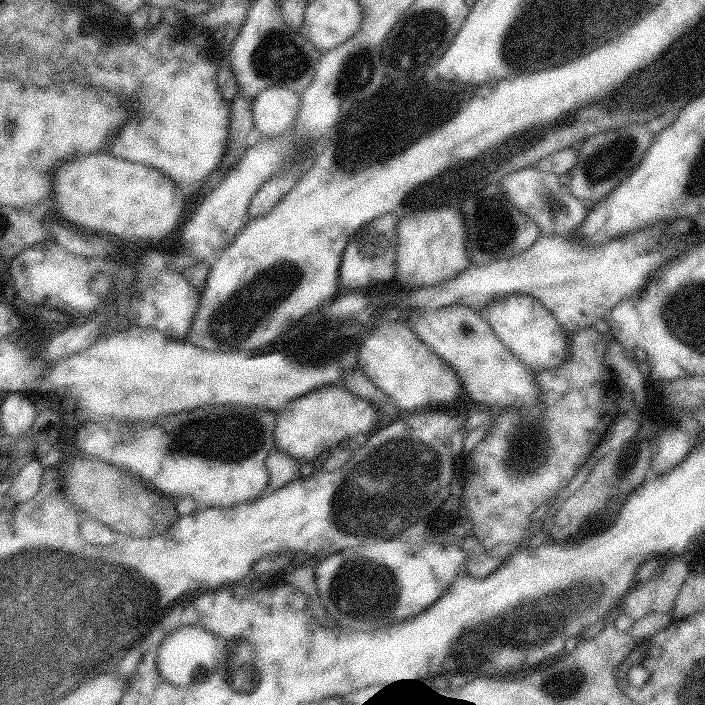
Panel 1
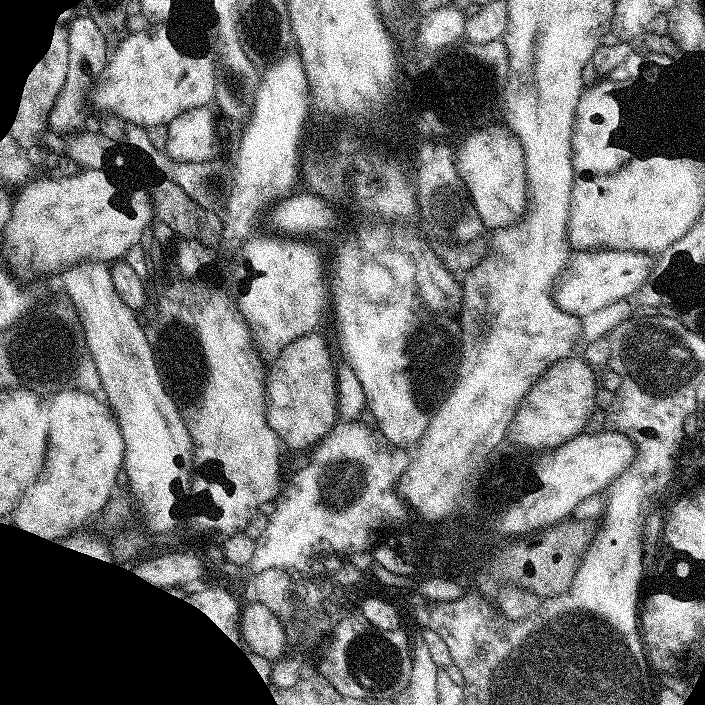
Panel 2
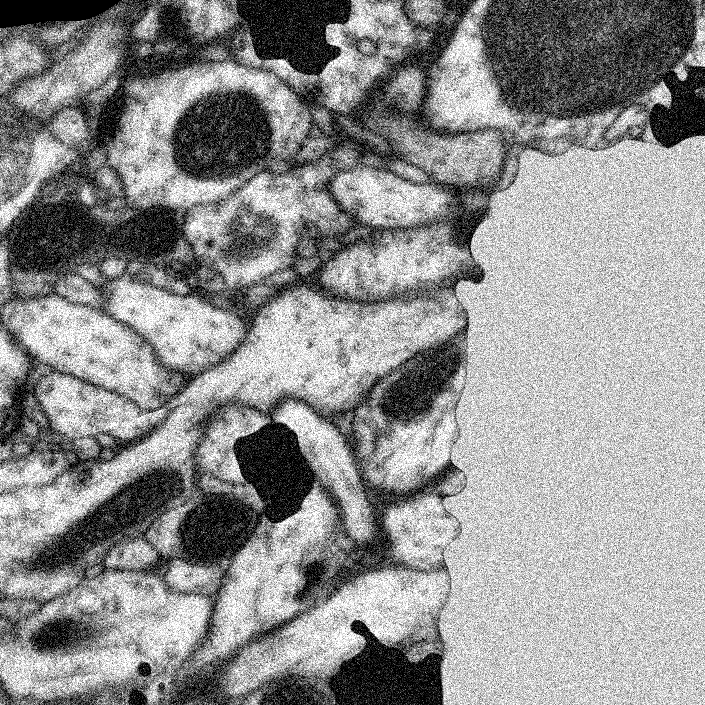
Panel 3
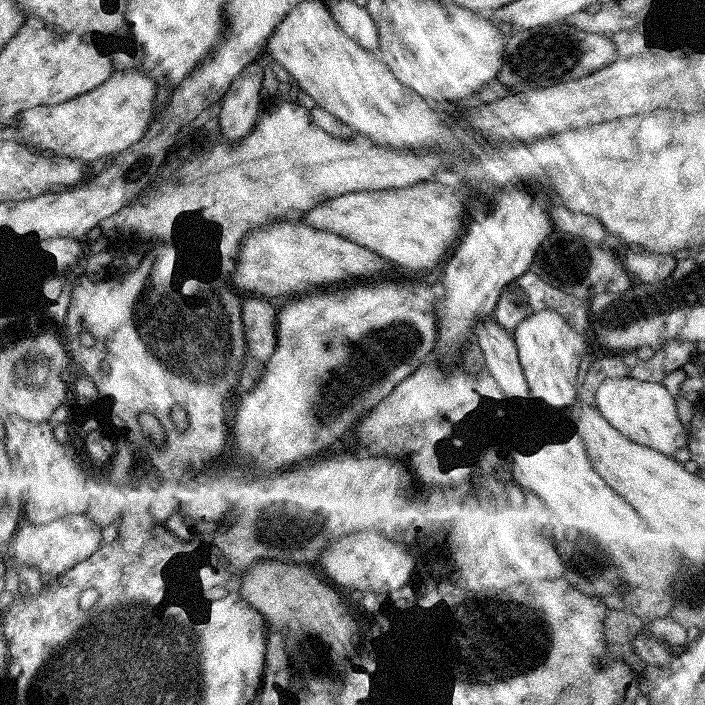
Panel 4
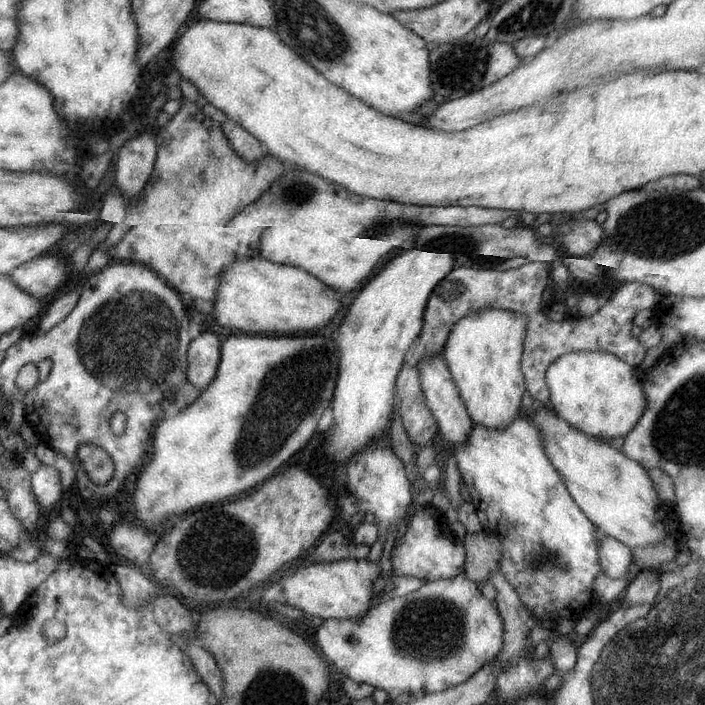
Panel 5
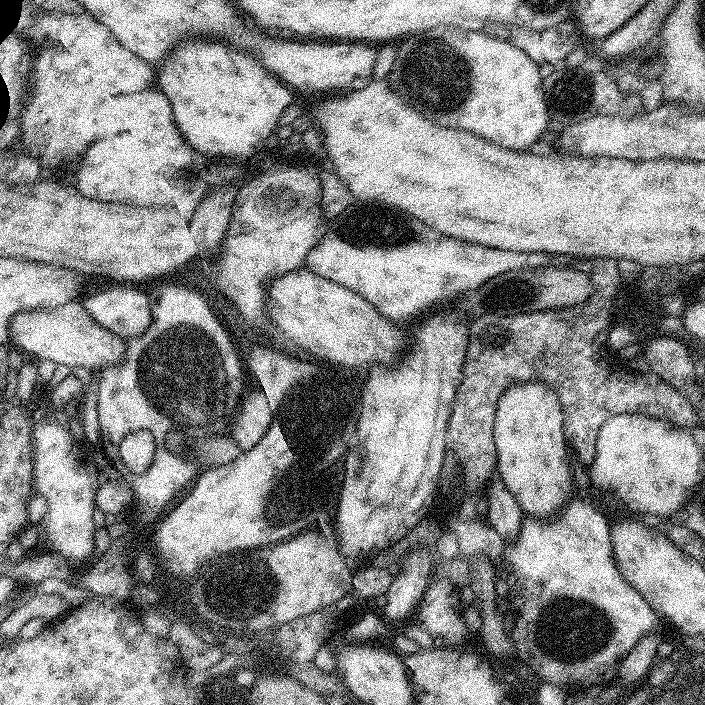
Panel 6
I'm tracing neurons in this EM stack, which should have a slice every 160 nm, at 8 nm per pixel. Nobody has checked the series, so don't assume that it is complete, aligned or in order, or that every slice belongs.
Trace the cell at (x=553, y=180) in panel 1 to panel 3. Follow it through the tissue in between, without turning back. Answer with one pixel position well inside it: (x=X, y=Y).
(x=137, y=554)

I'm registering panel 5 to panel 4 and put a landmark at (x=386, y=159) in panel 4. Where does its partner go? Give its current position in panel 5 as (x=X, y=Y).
(x=286, y=158)

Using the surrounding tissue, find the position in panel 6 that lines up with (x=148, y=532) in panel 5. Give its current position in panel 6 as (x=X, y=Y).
(x=187, y=562)

